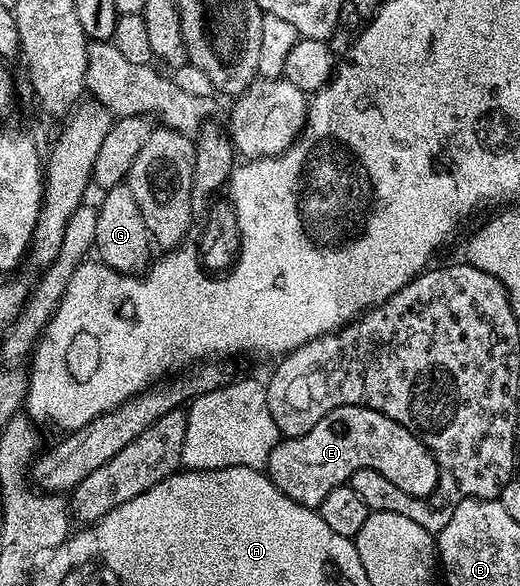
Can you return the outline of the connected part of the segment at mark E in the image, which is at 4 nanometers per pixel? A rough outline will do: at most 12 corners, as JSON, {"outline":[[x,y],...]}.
{"outline":[[332,409],[279,438],[264,471],[317,509],[360,469],[417,499],[438,462],[404,425]]}

